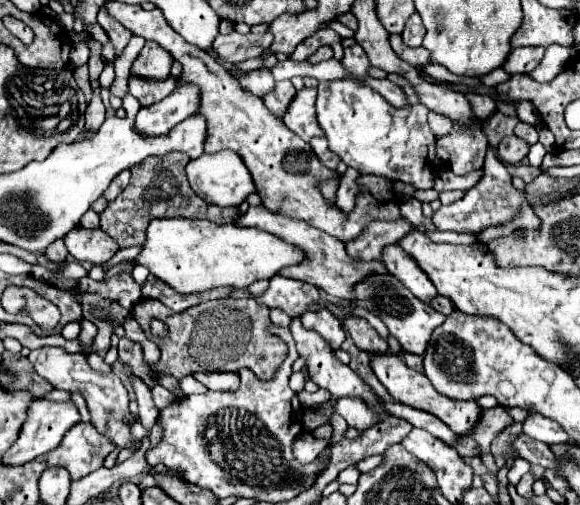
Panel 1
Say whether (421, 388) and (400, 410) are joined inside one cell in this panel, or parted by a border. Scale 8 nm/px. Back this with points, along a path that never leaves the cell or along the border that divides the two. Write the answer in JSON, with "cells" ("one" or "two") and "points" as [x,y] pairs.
{"cells":"two","points":[[394,401],[408,405],[408,407],[415,407],[416,409],[432,413],[432,415],[439,417],[450,427],[454,433],[463,436]]}

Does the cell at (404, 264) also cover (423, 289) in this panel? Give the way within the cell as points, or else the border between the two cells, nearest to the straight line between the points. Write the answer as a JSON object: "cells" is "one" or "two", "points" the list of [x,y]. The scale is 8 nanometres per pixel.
{"cells":"one","points":[[410,279]]}

